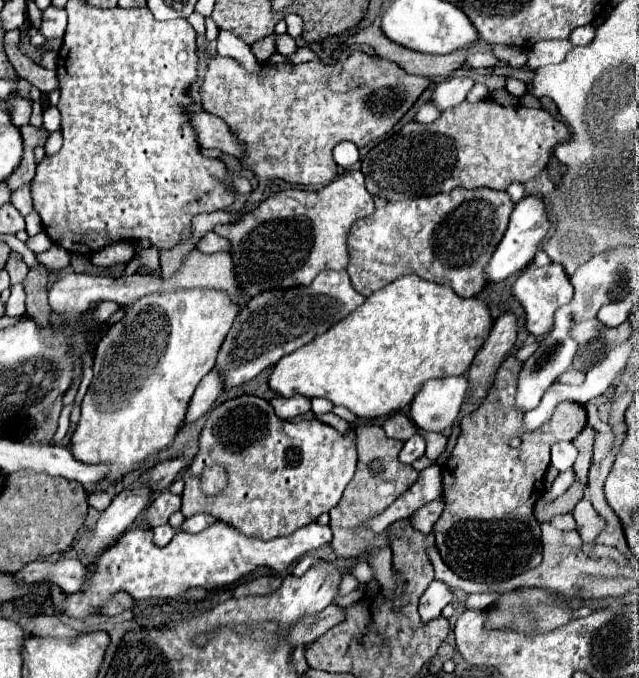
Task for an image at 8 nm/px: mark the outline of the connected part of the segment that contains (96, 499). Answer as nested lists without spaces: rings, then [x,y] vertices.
[[[105,491],[89,493],[89,505],[91,505],[91,507],[103,511],[103,509],[109,507],[109,503],[111,503],[111,495],[109,495],[109,493],[105,493]]]

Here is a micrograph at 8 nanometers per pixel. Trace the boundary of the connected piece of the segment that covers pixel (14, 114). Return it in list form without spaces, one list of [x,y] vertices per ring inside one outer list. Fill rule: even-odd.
[[[9,95],[7,101],[5,101],[5,107],[11,115],[11,121],[13,125],[17,127],[23,127],[29,123],[29,117],[31,117],[31,101],[23,99],[21,95]]]

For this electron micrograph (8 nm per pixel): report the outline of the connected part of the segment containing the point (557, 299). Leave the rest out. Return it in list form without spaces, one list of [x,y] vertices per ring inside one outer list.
[[[551,263],[547,267],[527,267],[513,285],[513,295],[521,301],[525,313],[527,313],[527,331],[535,337],[541,337],[551,331],[553,327],[553,313],[557,307],[567,305],[573,299],[573,285],[565,273],[565,269],[557,263]]]

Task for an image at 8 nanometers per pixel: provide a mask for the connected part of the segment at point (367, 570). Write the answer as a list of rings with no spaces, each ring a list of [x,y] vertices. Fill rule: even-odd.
[[[365,561],[355,563],[349,573],[353,573],[353,577],[355,577],[359,583],[369,583],[369,581],[373,581],[373,571],[371,571],[371,567],[369,567]]]

